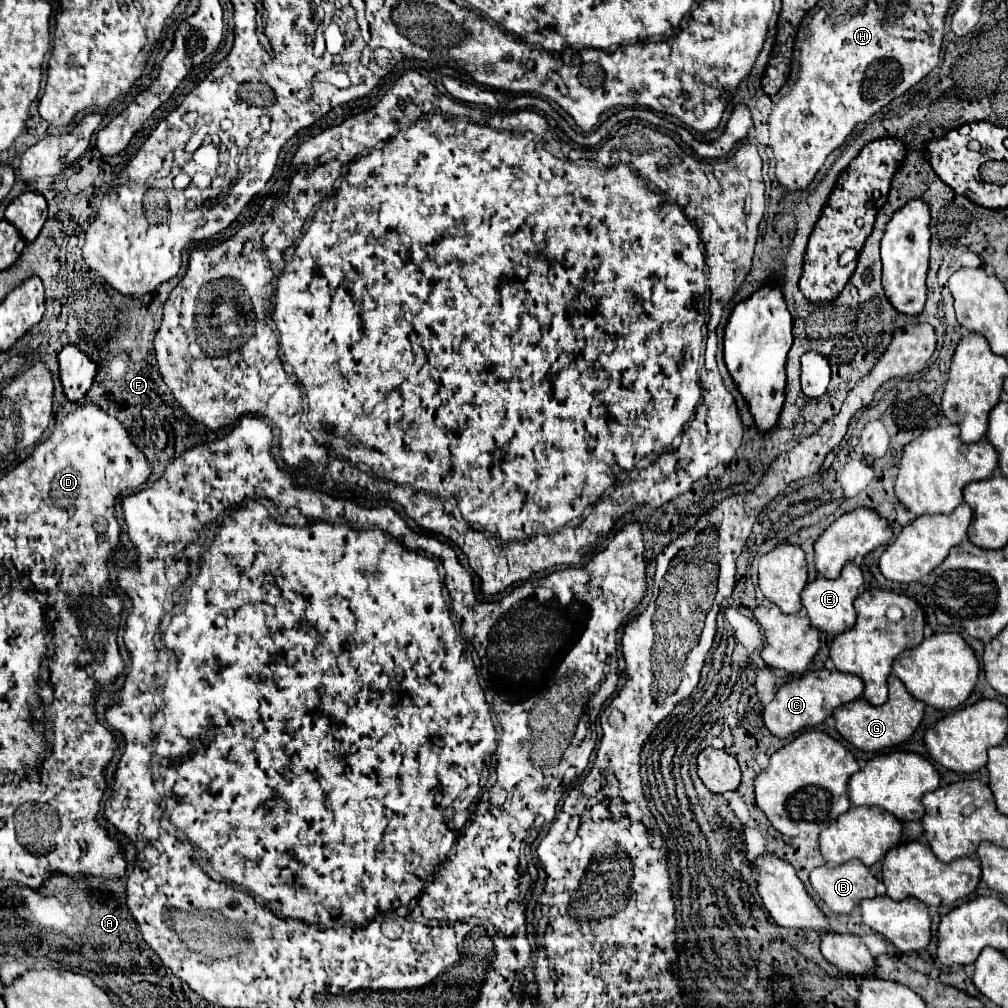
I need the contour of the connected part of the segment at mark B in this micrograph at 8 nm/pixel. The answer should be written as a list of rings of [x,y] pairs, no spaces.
[[[851,859],[843,865],[821,865],[809,873],[813,891],[835,913],[853,911],[863,899],[875,897],[877,879],[871,875],[859,859]]]

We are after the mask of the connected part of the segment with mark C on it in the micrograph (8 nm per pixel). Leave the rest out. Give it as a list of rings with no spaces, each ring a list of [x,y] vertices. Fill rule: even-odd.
[[[821,669],[821,671],[805,673],[799,679],[793,679],[779,687],[775,699],[763,711],[763,723],[775,737],[785,739],[797,731],[823,723],[827,717],[833,715],[835,707],[859,699],[863,695],[863,689],[865,685],[857,675],[841,673],[837,669],[833,671]]]

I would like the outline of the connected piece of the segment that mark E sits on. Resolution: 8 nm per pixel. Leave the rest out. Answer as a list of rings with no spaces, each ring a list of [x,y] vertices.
[[[845,563],[843,571],[837,579],[825,579],[819,575],[815,581],[807,583],[801,593],[801,601],[809,613],[811,625],[817,627],[819,631],[827,631],[827,633],[835,633],[835,635],[851,629],[855,625],[855,617],[857,617],[853,601],[859,595],[861,585],[863,585],[863,573],[855,563]]]

